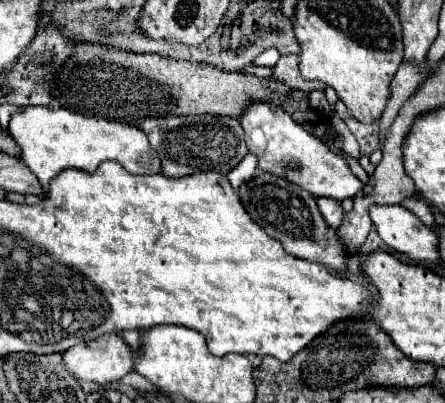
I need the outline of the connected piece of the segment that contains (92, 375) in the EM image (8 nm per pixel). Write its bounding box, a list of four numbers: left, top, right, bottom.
[63,333,133,385]

